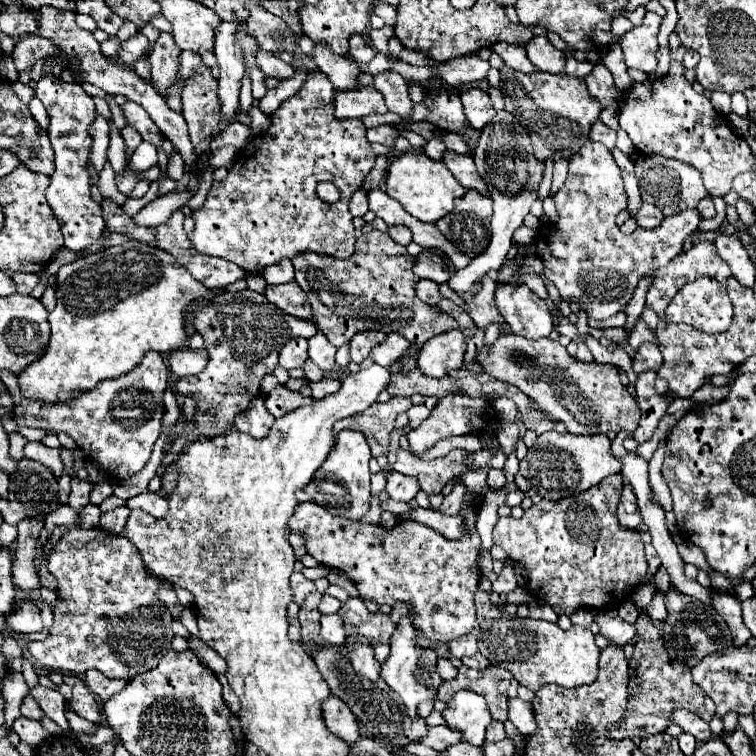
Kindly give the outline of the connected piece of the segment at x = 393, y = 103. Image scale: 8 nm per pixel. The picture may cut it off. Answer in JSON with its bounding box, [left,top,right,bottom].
[374,71,412,117]

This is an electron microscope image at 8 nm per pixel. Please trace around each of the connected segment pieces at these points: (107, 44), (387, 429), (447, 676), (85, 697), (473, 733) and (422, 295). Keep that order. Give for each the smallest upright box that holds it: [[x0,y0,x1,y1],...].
[[100,35,120,59],[334,397,412,457],[438,659,456,681],[64,675,100,723],[442,691,492,745],[414,279,442,305]]

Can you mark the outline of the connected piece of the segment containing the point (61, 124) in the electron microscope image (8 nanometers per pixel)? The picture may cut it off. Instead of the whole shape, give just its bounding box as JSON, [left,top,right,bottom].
[36,75,104,251]

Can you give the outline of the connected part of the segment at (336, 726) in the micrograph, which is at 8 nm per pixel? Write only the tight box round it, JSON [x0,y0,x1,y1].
[322,695,360,743]

